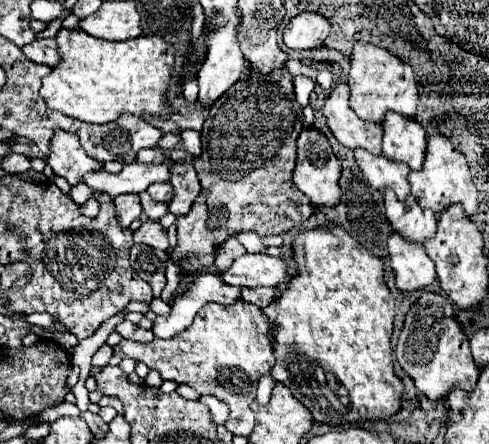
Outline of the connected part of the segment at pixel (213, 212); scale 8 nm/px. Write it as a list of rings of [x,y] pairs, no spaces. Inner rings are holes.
[[[247,70],[247,76],[243,76],[239,82],[235,82],[235,86],[231,86],[231,90],[227,90],[227,94],[223,94],[223,98],[219,98],[219,102],[215,102],[215,106],[211,106],[211,110],[205,116],[205,124],[201,130],[201,144],[203,144],[203,154],[201,158],[193,160],[193,166],[197,170],[199,182],[201,182],[201,194],[195,198],[191,210],[185,216],[179,216],[175,226],[177,226],[177,248],[175,248],[175,262],[181,264],[183,270],[187,270],[189,274],[193,274],[193,270],[199,268],[209,268],[213,266],[213,258],[217,252],[217,244],[223,244],[229,236],[237,234],[237,232],[257,232],[259,236],[275,236],[275,234],[285,234],[297,226],[301,226],[311,214],[313,214],[313,206],[311,202],[295,188],[291,174],[295,168],[295,140],[299,136],[303,128],[303,108],[301,104],[295,100],[295,92],[293,92],[293,82],[291,76],[285,70],[273,70],[269,74],[261,74],[261,72],[253,72]]]

